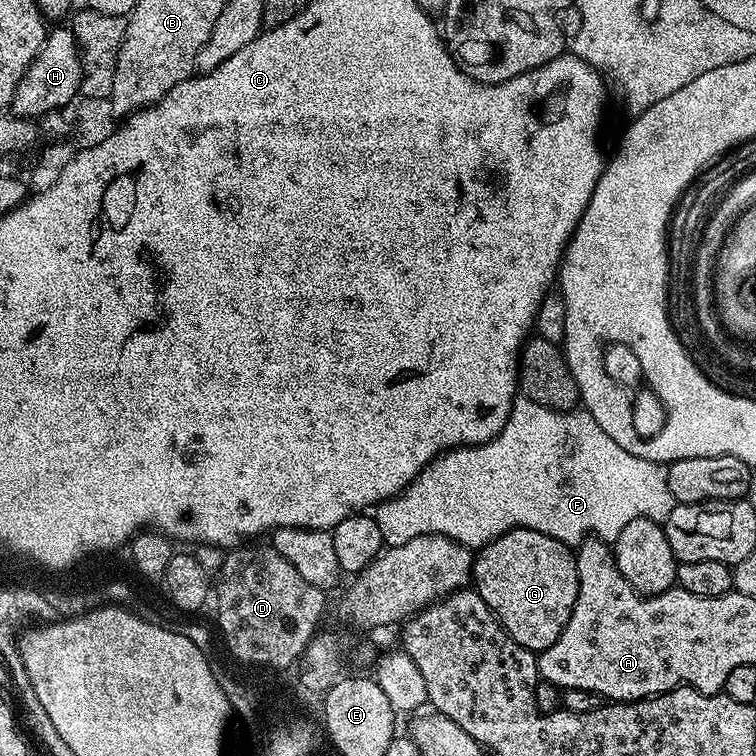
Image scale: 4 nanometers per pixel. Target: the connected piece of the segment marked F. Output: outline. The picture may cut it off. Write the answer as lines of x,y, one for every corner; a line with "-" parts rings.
518,398
512,403
512,409
506,418
506,426
502,426
502,430
496,437
486,441
485,444
469,444
437,456
405,486
399,496
393,496
391,500
384,500
376,505
374,519
378,522
378,530
382,530
385,545
389,548
402,546
406,542
410,542
410,538
415,536
445,536
451,540
456,540
469,550
479,550
494,538
498,538
515,528
538,530
538,534
546,534
563,544
579,546
589,537
605,542
616,540
618,534
622,534
622,529
629,522
634,522
634,518
650,518
662,522
670,514
673,503
667,467
653,460
638,458
634,454
630,454
630,450
622,450
622,446
618,446
618,442
614,442
614,438
610,438
610,434
606,434
606,430
602,430
602,426
598,426
598,422
594,422
594,418
587,410
555,412
533,400

